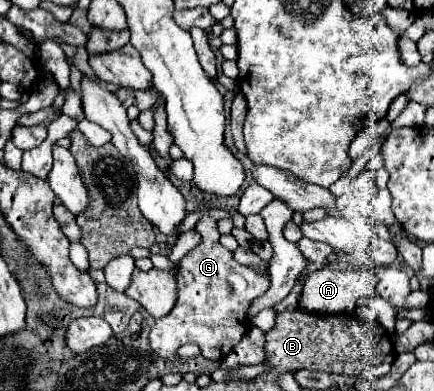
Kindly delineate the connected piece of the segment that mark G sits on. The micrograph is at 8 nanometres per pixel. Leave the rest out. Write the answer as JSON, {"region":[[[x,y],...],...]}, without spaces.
{"region":[[[203,216],[197,222],[195,230],[203,236],[203,242],[181,258],[175,274],[177,276],[175,308],[167,316],[155,320],[149,332],[149,346],[161,358],[173,358],[179,346],[195,342],[207,360],[221,360],[233,350],[233,346],[239,344],[239,340],[247,330],[245,322],[247,312],[243,302],[247,302],[249,310],[251,302],[263,292],[267,292],[269,278],[261,272],[255,272],[255,268],[247,268],[235,262],[233,252],[219,244],[221,234],[217,230],[217,222],[211,216]]]}

